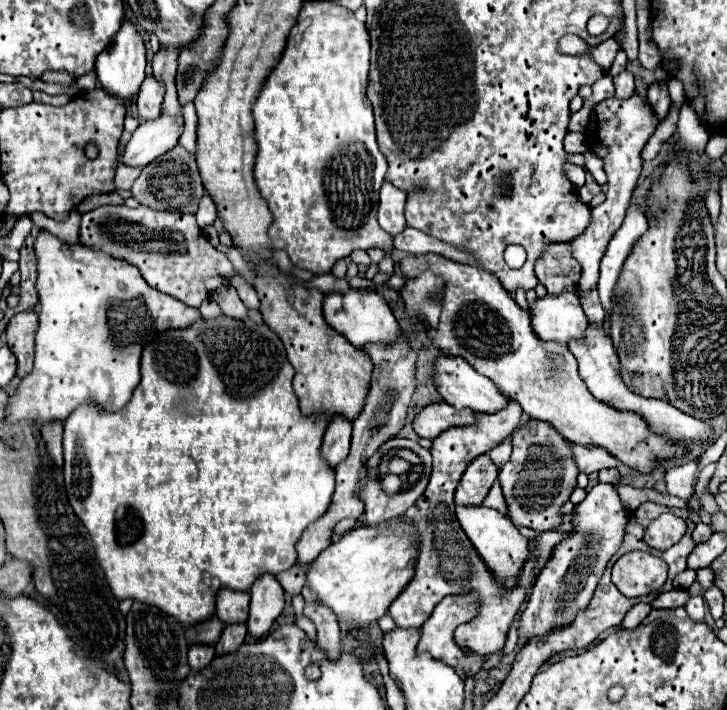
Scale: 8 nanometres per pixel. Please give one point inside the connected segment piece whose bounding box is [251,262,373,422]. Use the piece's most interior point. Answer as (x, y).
(331, 376)

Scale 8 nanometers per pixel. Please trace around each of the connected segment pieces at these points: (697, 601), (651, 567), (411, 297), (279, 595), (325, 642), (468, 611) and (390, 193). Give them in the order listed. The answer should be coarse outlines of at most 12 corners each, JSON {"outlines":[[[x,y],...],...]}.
{"outlines":[[[693,596],[685,610],[691,620],[705,622],[705,602]],[[643,550],[623,554],[613,582],[625,596],[659,592],[667,564]],[[433,272],[401,288],[405,310],[437,326],[441,308],[427,296],[441,288]],[[271,574],[251,588],[247,630],[261,638],[285,604],[283,588]],[[303,588],[305,610],[317,626],[317,648],[331,660],[341,656],[339,626],[333,612],[315,606]],[[451,596],[421,626],[417,654],[449,664],[463,680],[481,656],[465,654],[453,630],[477,614],[475,596]],[[391,182],[381,186],[379,224],[391,236],[407,224],[407,194]]]}

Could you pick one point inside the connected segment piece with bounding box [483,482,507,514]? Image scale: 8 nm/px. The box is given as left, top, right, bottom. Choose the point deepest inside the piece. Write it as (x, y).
(494, 499)

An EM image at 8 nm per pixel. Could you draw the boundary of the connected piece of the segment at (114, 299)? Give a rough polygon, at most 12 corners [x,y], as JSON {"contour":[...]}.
{"contour":[[41,230],[35,366],[5,424],[121,410],[197,308]]}

